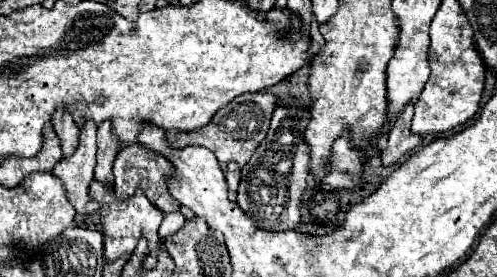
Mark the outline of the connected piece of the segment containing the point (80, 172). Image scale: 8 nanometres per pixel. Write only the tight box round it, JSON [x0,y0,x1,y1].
[53,124,97,214]

